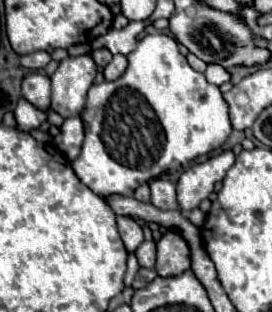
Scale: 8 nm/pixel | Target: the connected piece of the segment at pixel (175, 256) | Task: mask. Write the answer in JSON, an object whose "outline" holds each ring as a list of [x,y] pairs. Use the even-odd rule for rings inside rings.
{"outline":[[[167,230],[167,234],[157,242],[155,272],[163,278],[181,276],[189,270],[189,262],[189,246],[185,246],[185,240],[175,230]]]}

